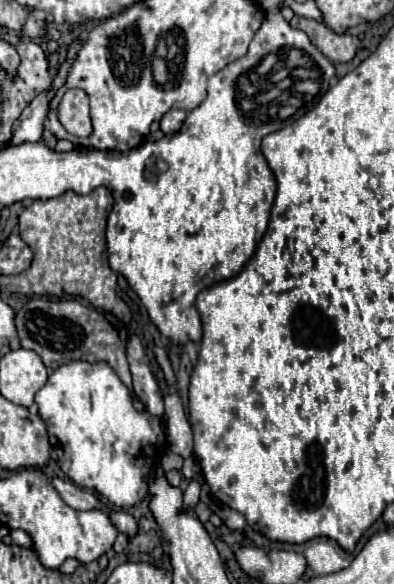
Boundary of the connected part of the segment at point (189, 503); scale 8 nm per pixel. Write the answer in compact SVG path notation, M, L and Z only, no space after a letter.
M190 482L188 488L184 490L184 512L194 512L198 500L200 500L200 484Z

